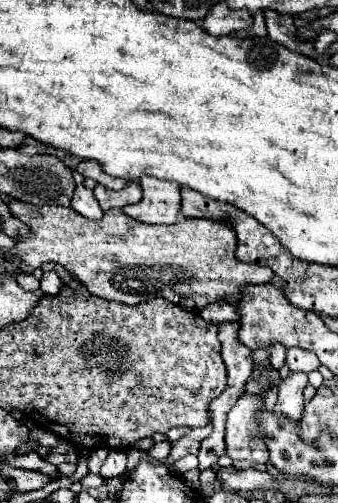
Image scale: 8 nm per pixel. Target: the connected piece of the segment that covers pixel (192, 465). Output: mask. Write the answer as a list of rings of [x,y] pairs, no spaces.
[[[186,455],[186,457],[178,459],[174,467],[176,467],[180,473],[186,473],[186,471],[190,471],[190,469],[196,469],[196,467],[198,467],[198,457],[196,457],[196,455]]]

